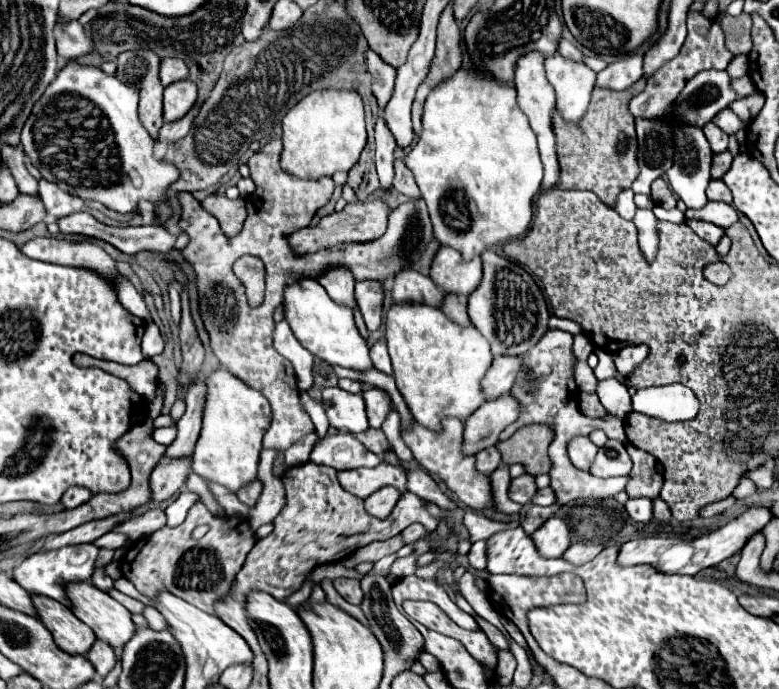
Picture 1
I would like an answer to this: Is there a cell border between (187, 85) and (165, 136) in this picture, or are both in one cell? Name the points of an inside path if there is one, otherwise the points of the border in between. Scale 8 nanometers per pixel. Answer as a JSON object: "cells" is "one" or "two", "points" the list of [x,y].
{"cells":"two","points":[[164,123],[175,122],[175,120],[183,118],[193,108],[194,103],[199,100]]}

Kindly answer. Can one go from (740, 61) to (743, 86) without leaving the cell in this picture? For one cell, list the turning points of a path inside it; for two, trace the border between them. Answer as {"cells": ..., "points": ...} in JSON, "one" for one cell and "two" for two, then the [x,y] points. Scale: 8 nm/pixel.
{"cells":"two","points":[[732,79],[739,79],[743,76],[751,74]]}

